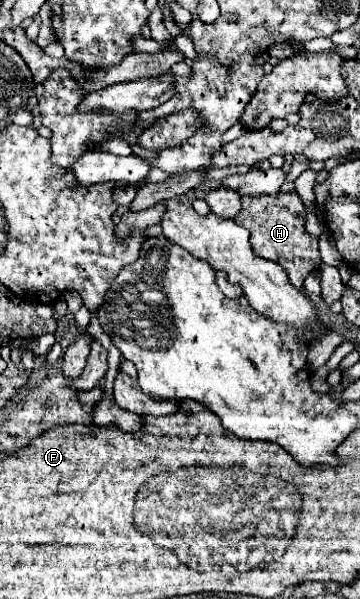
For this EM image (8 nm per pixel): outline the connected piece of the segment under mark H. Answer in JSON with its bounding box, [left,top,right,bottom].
[235,191,321,287]

